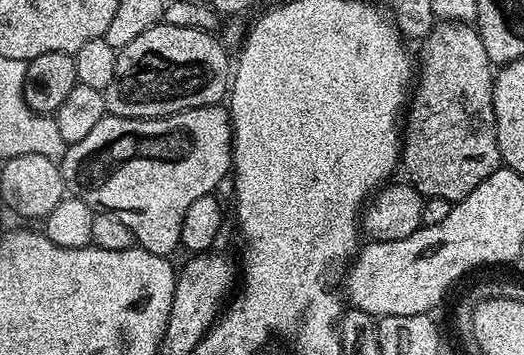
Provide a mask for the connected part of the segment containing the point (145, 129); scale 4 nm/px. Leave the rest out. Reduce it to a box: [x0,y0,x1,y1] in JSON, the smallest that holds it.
[61,103,232,257]

